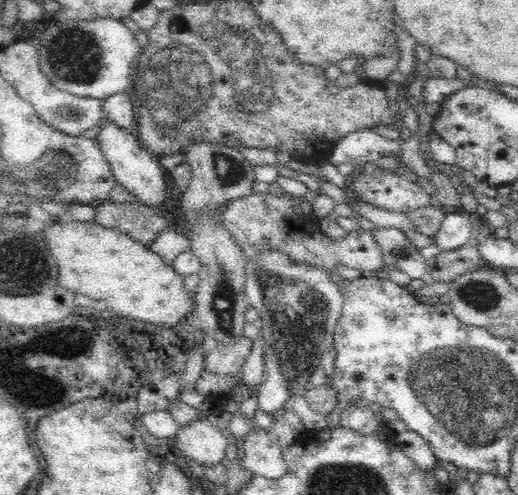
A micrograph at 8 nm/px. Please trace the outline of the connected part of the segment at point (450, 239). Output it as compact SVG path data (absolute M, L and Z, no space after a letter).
M448 209L438 233L433 236L434 244L440 251L453 251L473 241L471 231L473 220L459 209Z

